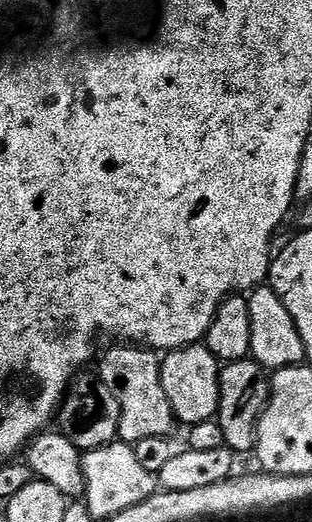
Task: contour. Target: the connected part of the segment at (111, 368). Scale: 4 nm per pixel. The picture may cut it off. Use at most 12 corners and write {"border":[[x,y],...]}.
{"border":[[111,344],[99,381],[117,396],[119,438],[168,437],[177,426],[161,358]]}

